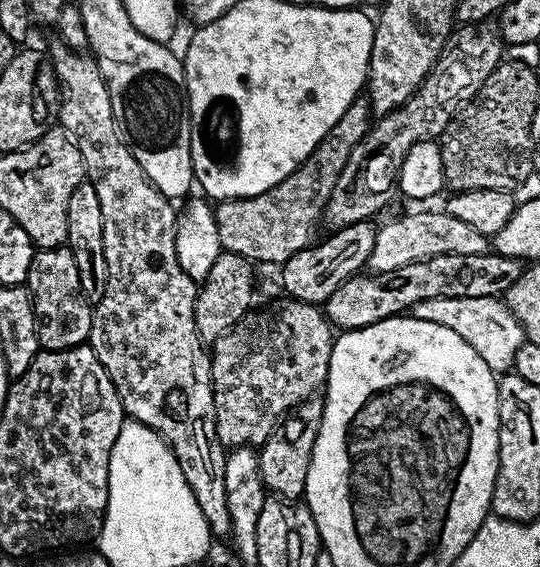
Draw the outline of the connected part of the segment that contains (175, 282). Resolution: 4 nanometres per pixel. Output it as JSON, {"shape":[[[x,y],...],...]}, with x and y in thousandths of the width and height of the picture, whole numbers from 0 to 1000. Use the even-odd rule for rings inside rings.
{"shape":[[[113,72],[102,74],[102,78],[100,85],[91,85],[89,95],[100,115],[100,127],[107,138],[107,157],[111,162],[104,210],[115,229],[130,236],[137,254],[148,263],[148,277],[156,284],[156,298],[159,300],[159,316],[178,333],[178,349],[185,353],[185,376],[193,383],[193,453],[200,460],[200,510],[193,510],[193,524],[187,531],[172,536],[170,547],[174,557],[170,559],[170,580],[167,582],[163,610],[178,623],[185,644],[193,644],[193,651],[200,658],[200,665],[207,672],[207,679],[222,700],[228,727],[231,727],[246,744],[274,750],[274,757],[281,757],[289,762],[289,765],[313,785],[317,799],[326,806],[326,813],[341,834],[341,848],[348,848],[348,855],[363,877],[363,891],[370,891],[370,905],[378,905],[378,919],[385,919],[391,945],[424,945],[426,914],[422,912],[422,877],[415,869],[415,820],[419,818],[420,797],[415,794],[411,780],[404,774],[404,758],[400,757],[396,674],[393,672],[393,651],[389,649],[391,621],[385,617],[383,607],[374,600],[370,587],[363,580],[359,540],[363,538],[369,501],[361,497],[356,489],[348,487],[344,480],[337,478],[333,464],[328,459],[324,360],[300,346],[298,340],[280,326],[278,314],[270,310],[267,298],[259,298],[252,277],[241,268],[241,259],[233,254],[233,247],[228,245],[226,236],[219,233],[219,222],[207,206],[207,178],[200,171],[200,150],[196,148],[196,138],[185,129],[181,106],[150,90],[130,88],[130,85]]]}

